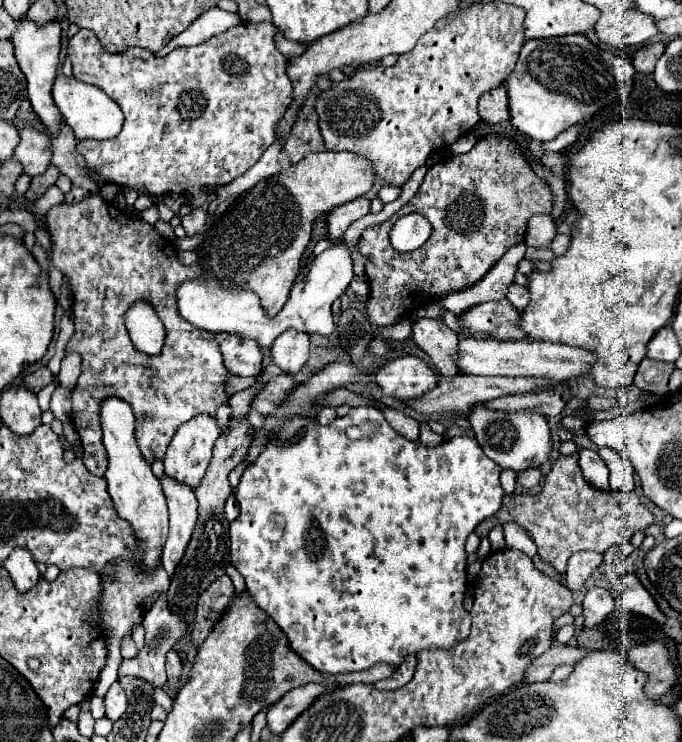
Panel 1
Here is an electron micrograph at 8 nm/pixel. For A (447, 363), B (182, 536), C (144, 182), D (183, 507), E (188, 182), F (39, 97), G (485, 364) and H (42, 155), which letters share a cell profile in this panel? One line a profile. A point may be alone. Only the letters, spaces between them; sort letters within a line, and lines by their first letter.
A
B D
C E
F
G
H

